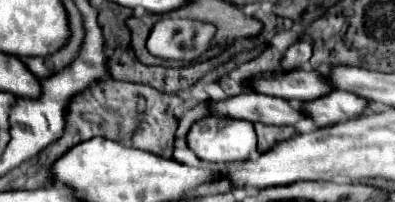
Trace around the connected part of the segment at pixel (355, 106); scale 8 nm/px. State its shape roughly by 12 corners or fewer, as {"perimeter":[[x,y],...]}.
{"perimeter":[[344,90],[304,102],[316,126],[364,114],[366,100]]}

